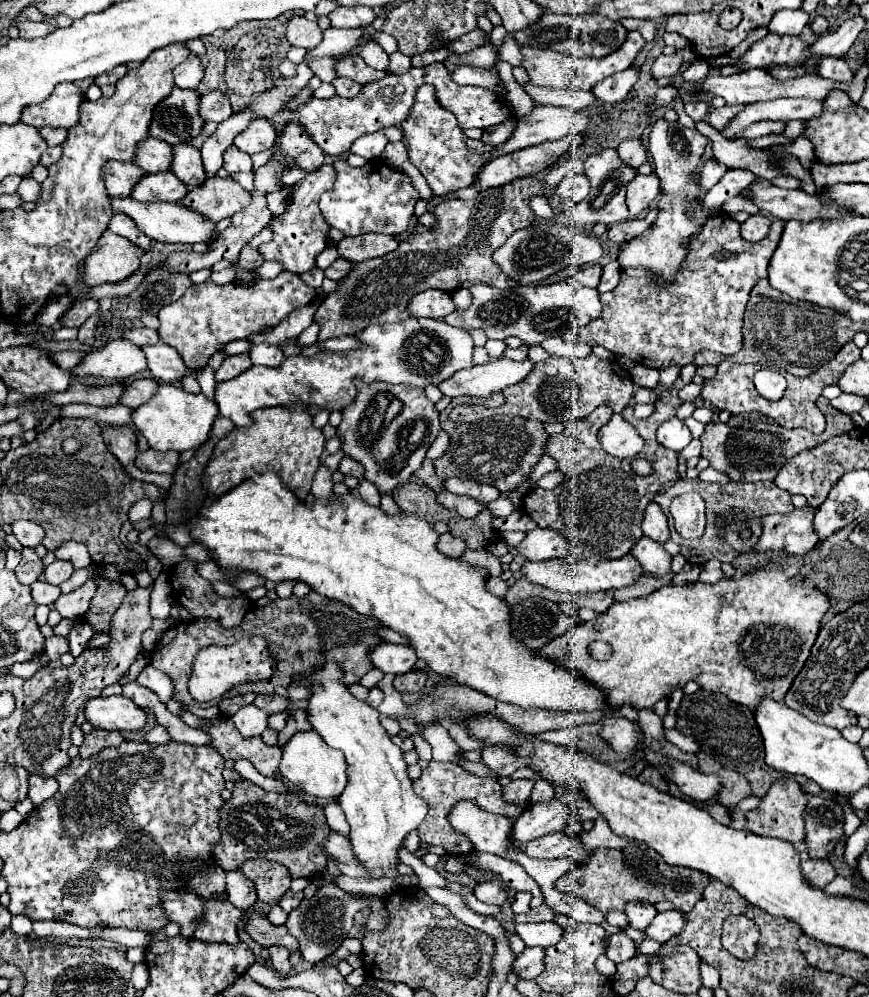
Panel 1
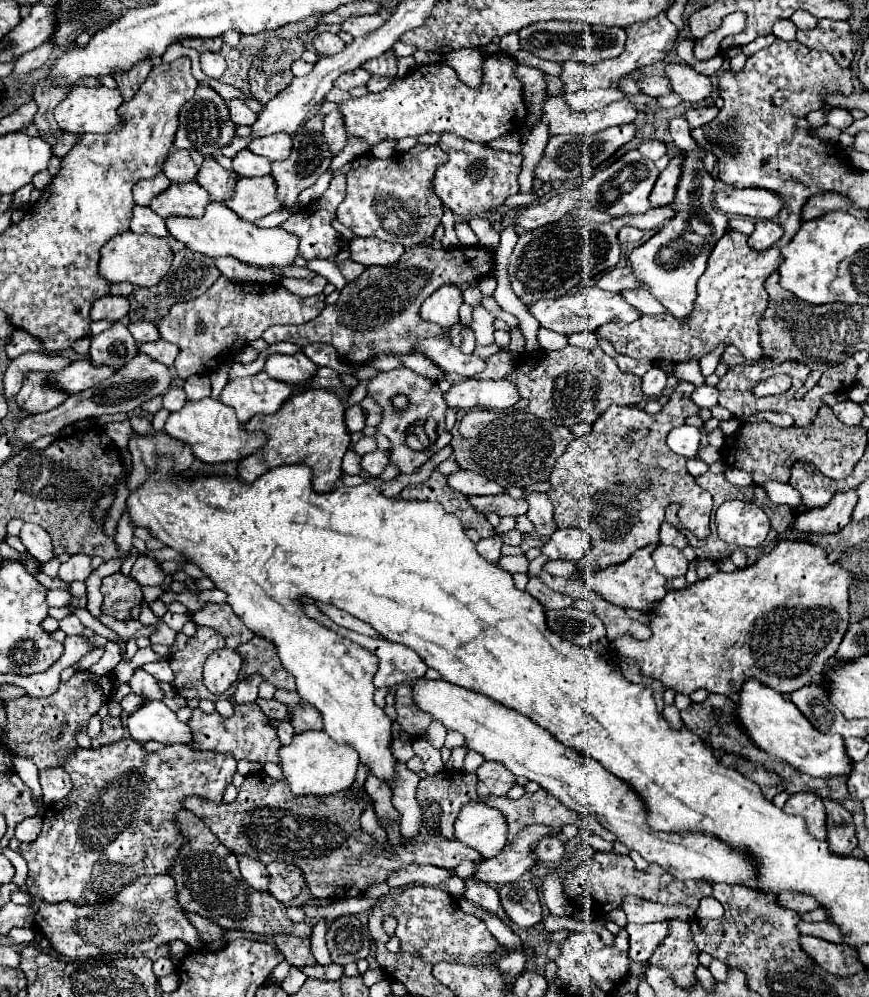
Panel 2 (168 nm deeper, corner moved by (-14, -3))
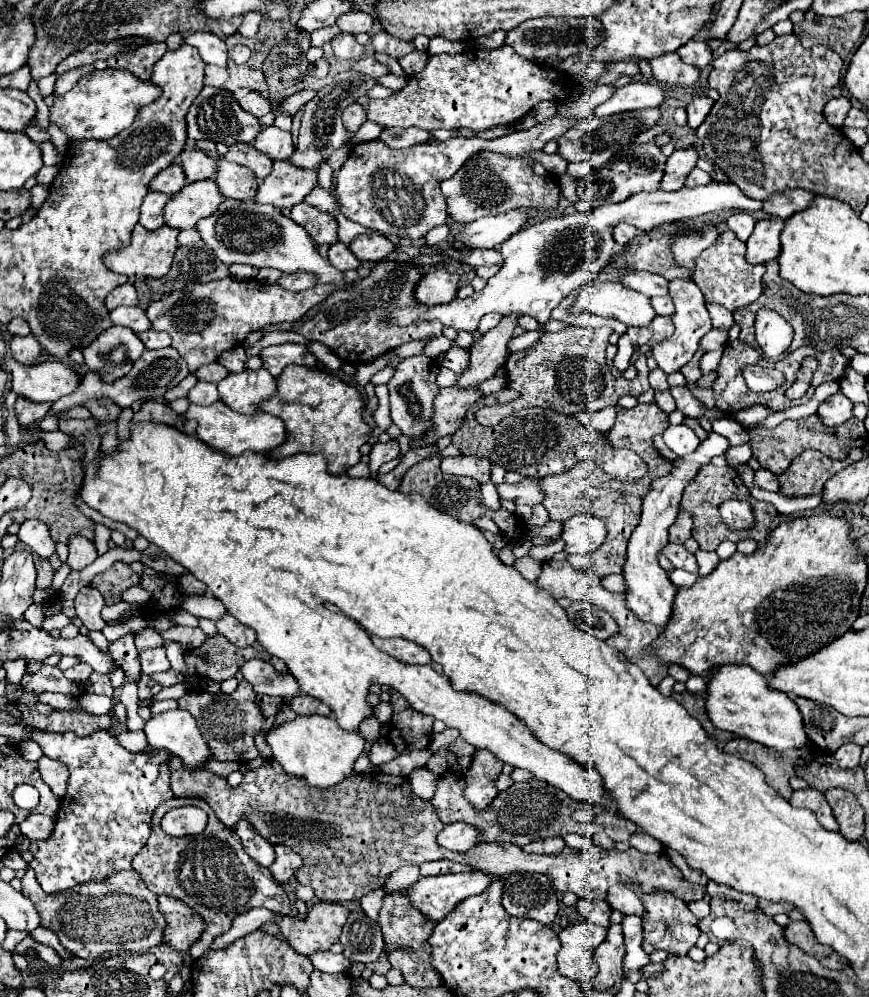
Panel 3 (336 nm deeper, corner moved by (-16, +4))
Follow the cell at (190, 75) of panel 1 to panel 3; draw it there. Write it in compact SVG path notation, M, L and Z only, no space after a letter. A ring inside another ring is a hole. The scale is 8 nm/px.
M196 32L188 38L184 38L184 42L198 48L198 52L206 64L216 64L216 66L228 64L228 48L222 38L208 34L208 32Z

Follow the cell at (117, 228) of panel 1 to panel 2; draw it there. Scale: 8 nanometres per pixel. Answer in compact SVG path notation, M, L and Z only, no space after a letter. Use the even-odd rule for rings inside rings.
M134 205L134 217L132 217L130 231L150 233L150 235L156 235L156 237L166 237L168 235L164 219L158 217L150 207L140 207L140 205Z

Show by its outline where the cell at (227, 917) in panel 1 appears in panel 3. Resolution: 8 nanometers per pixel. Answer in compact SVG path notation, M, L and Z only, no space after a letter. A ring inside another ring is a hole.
M158 896L158 902L168 922L168 928L164 930L164 942L182 952L184 964L191 966L194 959L190 956L189 949L206 928L204 918L200 918L198 912L176 898Z

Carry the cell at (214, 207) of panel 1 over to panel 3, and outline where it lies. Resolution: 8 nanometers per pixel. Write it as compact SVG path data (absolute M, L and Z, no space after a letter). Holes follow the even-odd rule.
M288 160L274 162L272 172L258 186L254 202L256 204L272 204L282 210L294 204L300 204L304 196L316 188L316 172L296 170Z

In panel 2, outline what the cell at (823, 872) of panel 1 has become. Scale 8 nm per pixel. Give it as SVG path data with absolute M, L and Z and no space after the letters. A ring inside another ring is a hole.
M780 893L780 895L776 895L776 903L780 907L792 909L796 913L806 913L806 911L812 911L818 907L816 901L810 901L808 895L800 895L800 893Z

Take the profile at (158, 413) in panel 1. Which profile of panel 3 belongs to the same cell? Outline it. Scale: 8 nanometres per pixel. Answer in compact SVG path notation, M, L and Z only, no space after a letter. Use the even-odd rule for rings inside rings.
M222 400L210 404L210 406L196 406L190 404L188 410L182 414L184 420L196 420L198 428L196 428L196 436L208 444L212 450L222 452L226 456L240 456L244 452L258 452L264 454L276 446L280 446L286 438L286 430L284 430L284 422L280 422L276 416L258 412L256 416L244 416L244 414L236 414L234 410L230 410L228 406L224 406Z

